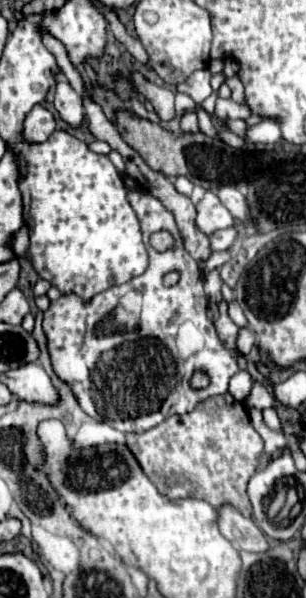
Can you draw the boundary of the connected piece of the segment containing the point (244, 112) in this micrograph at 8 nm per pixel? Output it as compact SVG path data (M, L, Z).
M217 99L215 113L221 119L247 119L251 115L251 109L247 103L237 103L233 99Z

